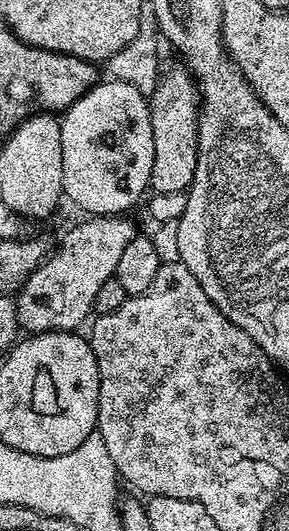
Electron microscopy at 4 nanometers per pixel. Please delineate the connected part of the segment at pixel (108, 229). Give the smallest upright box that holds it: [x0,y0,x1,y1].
[16,216,139,334]

